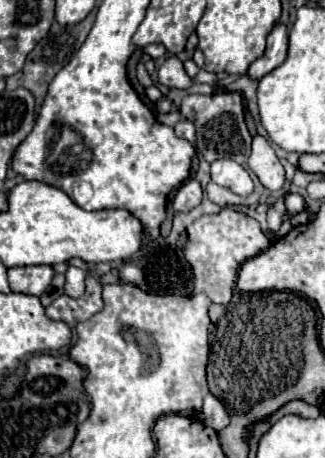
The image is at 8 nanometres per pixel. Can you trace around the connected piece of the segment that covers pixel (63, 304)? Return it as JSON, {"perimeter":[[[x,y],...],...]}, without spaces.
{"perimeter":[[[86,276],[86,294],[82,298],[70,298],[66,294],[58,296],[48,308],[46,316],[52,320],[62,320],[70,326],[72,322],[88,320],[90,316],[98,314],[102,310],[102,284],[94,276]]]}

